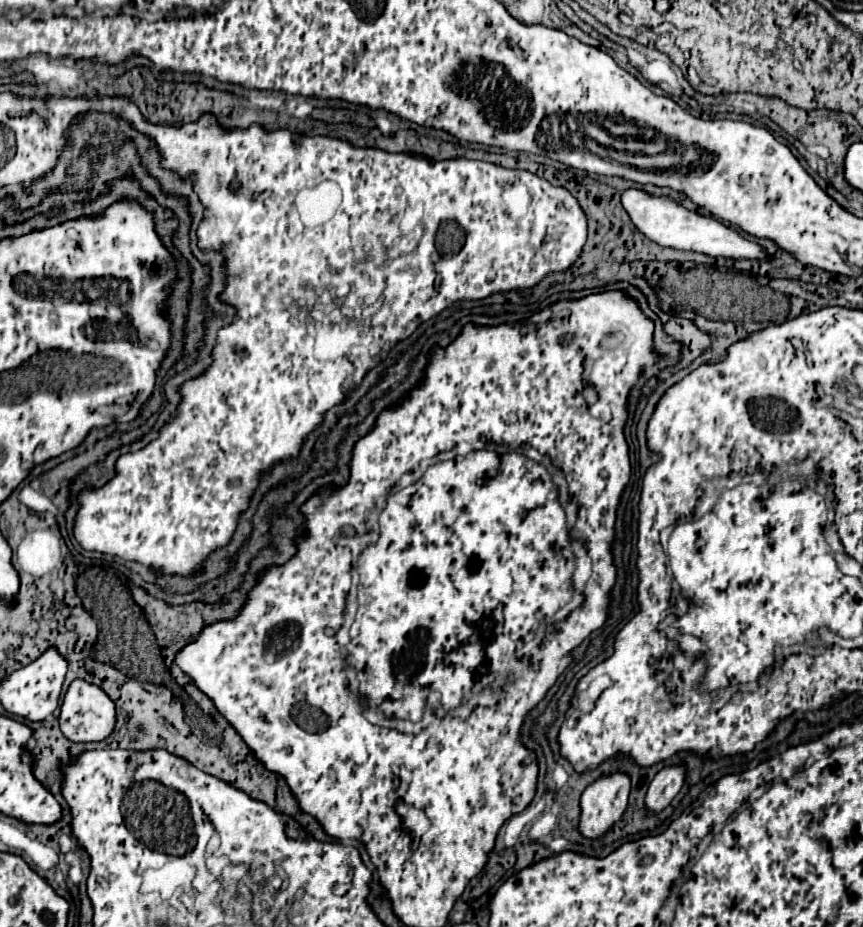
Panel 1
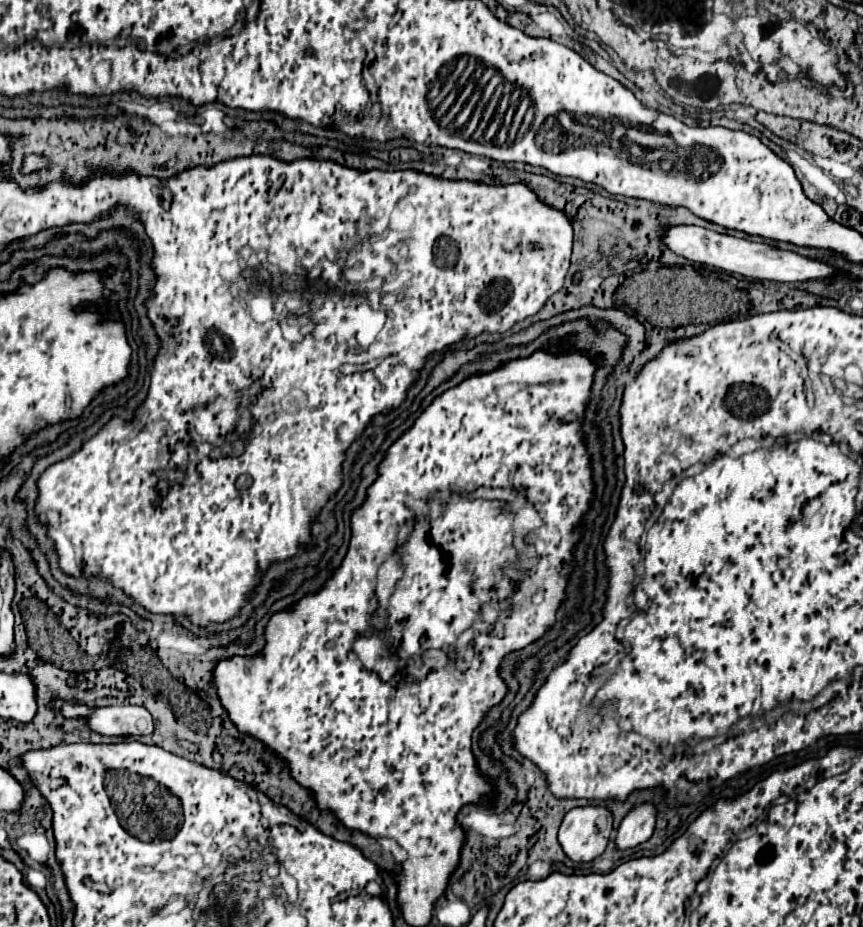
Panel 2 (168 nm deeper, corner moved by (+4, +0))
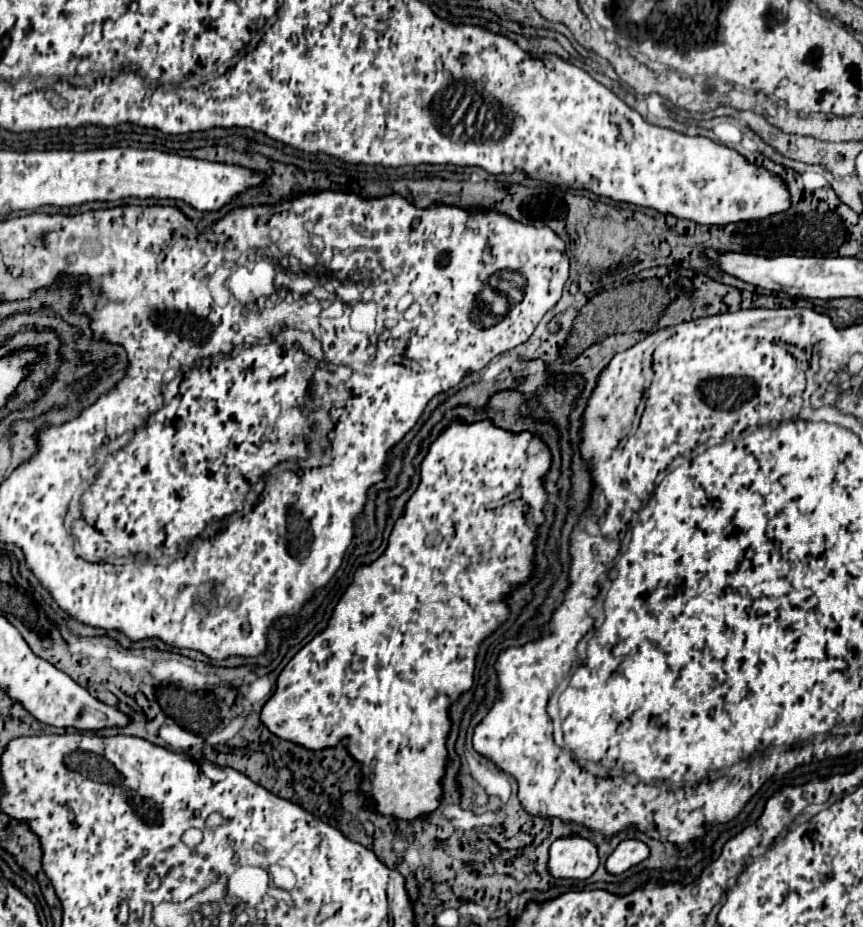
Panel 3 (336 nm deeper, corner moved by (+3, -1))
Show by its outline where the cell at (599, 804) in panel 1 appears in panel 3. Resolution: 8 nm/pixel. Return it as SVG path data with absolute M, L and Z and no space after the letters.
M569 835L551 845L549 871L561 879L587 879L599 867L597 845L591 839Z

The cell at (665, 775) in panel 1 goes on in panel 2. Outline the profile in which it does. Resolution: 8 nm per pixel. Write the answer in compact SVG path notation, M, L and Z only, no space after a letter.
M640 804L636 806L620 824L616 832L616 848L618 850L628 850L636 848L642 842L650 840L654 832L654 822L656 822L656 812L650 804Z

